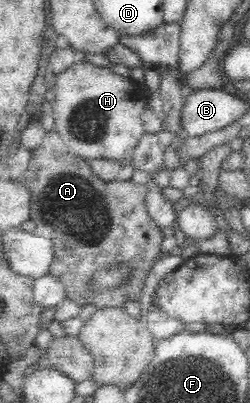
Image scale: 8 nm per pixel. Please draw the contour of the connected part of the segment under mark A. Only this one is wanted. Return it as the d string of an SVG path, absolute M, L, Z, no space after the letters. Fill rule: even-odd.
M50 130L44 136L44 140L31 150L31 163L22 178L23 186L30 193L29 215L30 220L36 222L35 235L51 239L54 246L54 262L50 274L56 277L66 287L67 297L80 307L94 305L97 310L104 308L124 309L127 301L140 303L144 282L150 274L152 266L162 258L169 256L172 252L162 250L164 234L162 227L154 222L147 212L147 186L138 185L131 180L120 182L118 179L101 180L91 168L91 162L81 156L74 156L62 140L62 137L55 131ZM116 261L119 263L130 263L135 270L132 270L132 280L105 294L92 294L87 287L89 276L98 270L102 265Z

